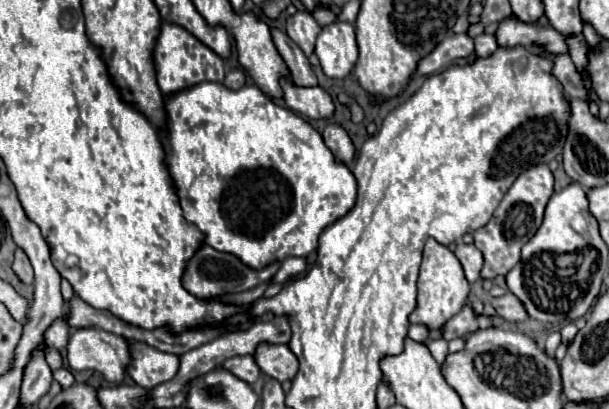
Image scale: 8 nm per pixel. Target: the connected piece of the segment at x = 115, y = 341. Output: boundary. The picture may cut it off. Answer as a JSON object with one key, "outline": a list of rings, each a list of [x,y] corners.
{"outline":[[[98,327],[76,329],[70,335],[70,341],[68,341],[68,361],[70,361],[70,367],[76,369],[76,371],[94,369],[94,371],[100,371],[106,381],[122,383],[128,377],[126,367],[132,361],[132,357],[130,357],[130,341],[126,337],[108,333],[108,331],[98,329]]]}

